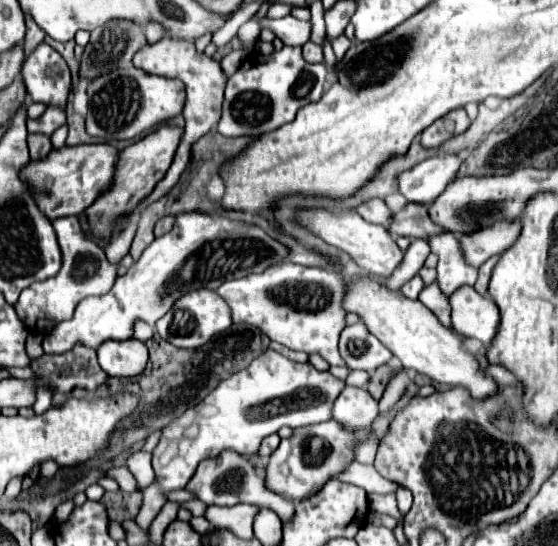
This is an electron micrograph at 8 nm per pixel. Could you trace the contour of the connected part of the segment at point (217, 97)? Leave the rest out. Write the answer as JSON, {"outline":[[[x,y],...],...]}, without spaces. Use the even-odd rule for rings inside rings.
{"outline":[[[160,39],[158,43],[154,45],[144,45],[136,55],[134,55],[134,67],[150,73],[150,75],[160,75],[160,77],[176,77],[184,83],[184,89],[186,89],[186,103],[184,103],[184,117],[186,117],[186,127],[184,127],[184,135],[182,135],[182,141],[180,141],[180,147],[178,147],[178,153],[166,173],[166,177],[154,187],[154,191],[142,199],[134,211],[142,211],[146,209],[148,205],[152,205],[154,201],[158,201],[160,197],[164,197],[180,179],[182,171],[186,169],[188,165],[188,159],[190,159],[190,149],[192,145],[202,137],[206,135],[220,119],[220,107],[222,107],[222,97],[224,97],[224,83],[226,83],[226,77],[220,69],[220,63],[206,57],[206,55],[198,55],[196,53],[196,47],[194,43],[190,41],[174,41],[174,39]]]}

